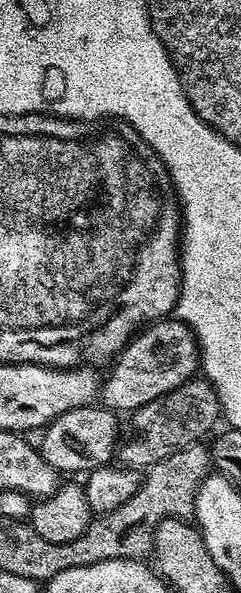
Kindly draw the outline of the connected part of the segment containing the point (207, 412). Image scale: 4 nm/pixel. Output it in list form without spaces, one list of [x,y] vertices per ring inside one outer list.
[[[204,378],[191,379],[132,413],[131,436],[118,445],[116,459],[122,467],[145,470],[181,448],[196,445],[203,436],[208,437],[221,415],[219,398],[210,382]]]

